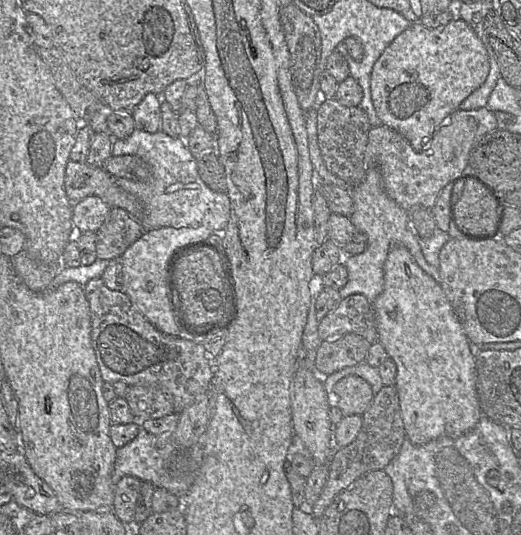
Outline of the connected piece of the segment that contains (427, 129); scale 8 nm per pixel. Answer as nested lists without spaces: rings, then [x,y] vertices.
[[[461,18],[437,28],[412,22],[383,51],[371,72],[371,97],[382,125],[404,136],[414,150],[426,149],[437,129],[486,80],[490,69],[487,50],[474,30]]]

